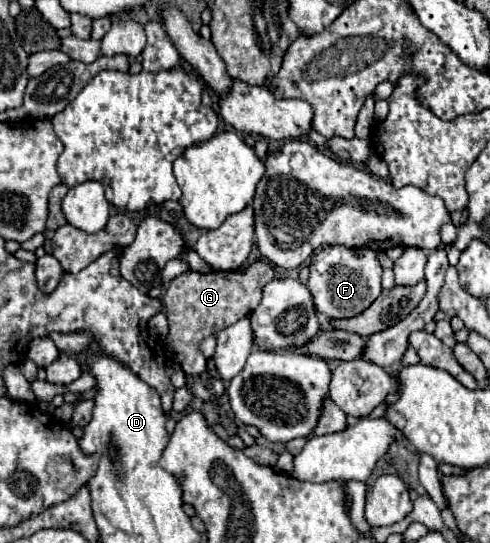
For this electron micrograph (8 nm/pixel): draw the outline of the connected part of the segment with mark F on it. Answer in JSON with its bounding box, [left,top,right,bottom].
[309,247,381,319]

